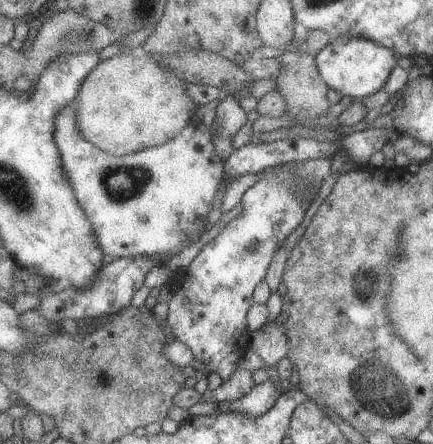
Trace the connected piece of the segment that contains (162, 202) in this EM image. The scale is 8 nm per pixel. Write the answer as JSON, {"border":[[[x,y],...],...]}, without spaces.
{"border":[[[78,102],[74,105],[66,107],[57,118],[57,143],[60,145],[61,151],[64,154],[65,169],[68,170],[69,177],[73,182],[77,195],[80,198],[80,204],[84,206],[85,211],[92,218],[92,222],[96,226],[96,232],[100,236],[101,245],[105,248],[107,258],[121,259],[126,257],[162,257],[165,263],[170,261],[174,256],[179,255],[184,250],[187,250],[193,244],[197,244],[203,234],[210,230],[212,226],[210,217],[216,206],[216,201],[221,189],[221,184],[226,180],[225,175],[225,160],[221,159],[221,156],[217,153],[216,145],[214,142],[213,128],[207,126],[207,124],[199,124],[199,126],[189,126],[185,128],[185,131],[173,141],[166,143],[165,145],[146,149],[145,151],[137,152],[135,155],[126,156],[114,156],[110,153],[104,152],[101,148],[95,147],[92,143],[89,143],[81,133],[78,126]]]}

